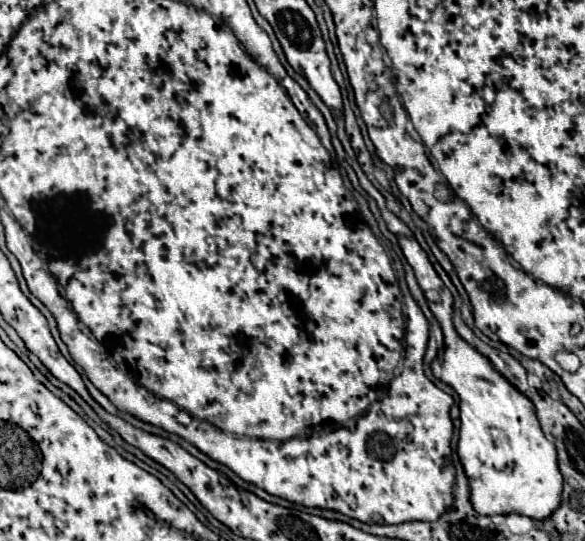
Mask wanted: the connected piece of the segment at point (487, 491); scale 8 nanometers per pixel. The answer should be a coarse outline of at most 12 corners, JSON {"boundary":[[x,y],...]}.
{"boundary":[[337,137],[445,335],[433,375],[459,395],[457,455],[479,515],[561,503],[533,403],[453,327],[453,295]]}

